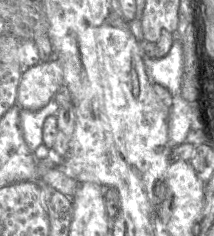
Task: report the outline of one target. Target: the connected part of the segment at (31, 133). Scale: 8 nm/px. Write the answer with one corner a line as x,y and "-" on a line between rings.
52,98
47,105
39,110
20,110
21,131
27,146
33,153
43,144
42,127
45,119
48,116
57,115
59,107
61,106

